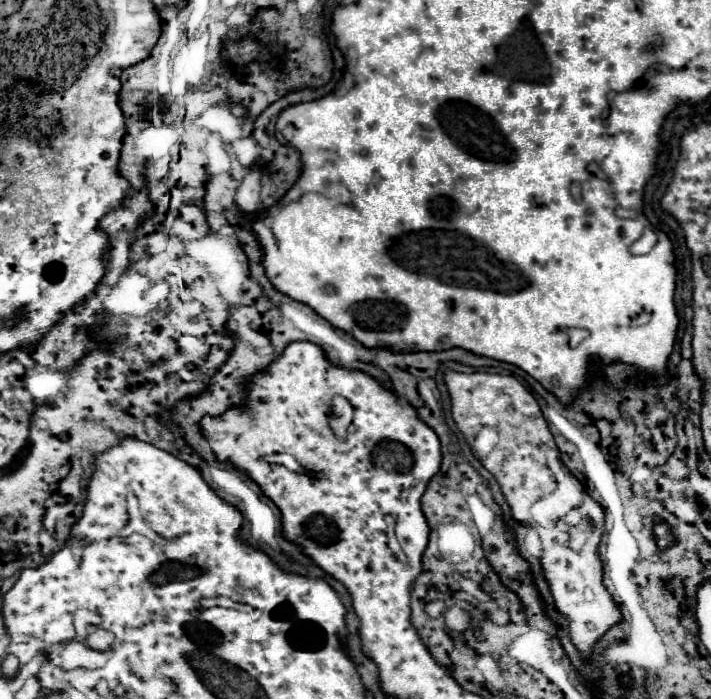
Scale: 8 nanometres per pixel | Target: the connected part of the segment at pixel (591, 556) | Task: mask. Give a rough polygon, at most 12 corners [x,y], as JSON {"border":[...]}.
{"border":[[446,373],[466,441],[540,559],[588,657],[620,611],[596,553],[602,507],[514,377]]}

